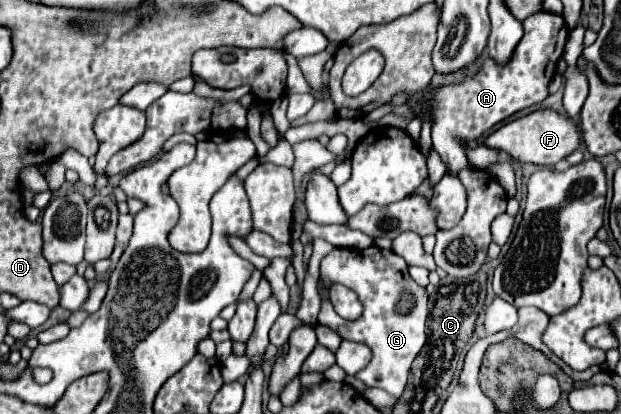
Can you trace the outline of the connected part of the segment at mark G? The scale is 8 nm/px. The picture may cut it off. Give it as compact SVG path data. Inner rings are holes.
M371 245L363 251L349 249L349 247L337 247L321 259L321 275L319 275L319 283L323 287L341 283L341 285L353 289L365 307L363 315L357 321L345 321L335 313L329 299L321 299L319 323L337 331L341 335L341 339L365 343L371 349L373 361L369 361L369 365L365 369L361 369L355 377L369 387L385 389L393 397L399 397L403 393L411 363L427 341L427 333L425 333L427 313L429 313L427 289L417 285L411 279L407 269L409 269L407 263L389 249L379 249L375 245ZM403 291L411 291L415 295L415 309L409 315L395 313L395 303Z

